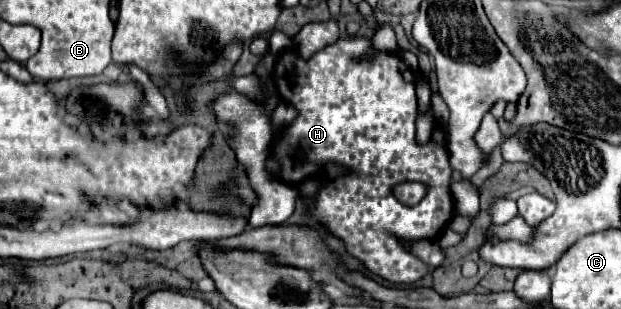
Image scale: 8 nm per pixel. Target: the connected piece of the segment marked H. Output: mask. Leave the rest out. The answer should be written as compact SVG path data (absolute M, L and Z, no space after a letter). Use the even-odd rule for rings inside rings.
M345 38L345 40L337 40L333 46L327 46L327 48L319 50L319 52L313 54L309 60L301 60L299 54L297 54L295 50L293 50L293 52L285 52L283 56L277 58L277 66L275 66L275 72L273 72L273 82L275 82L275 86L277 86L279 96L281 96L285 102L293 104L293 106L299 110L299 116L281 132L281 138L279 138L279 140L275 142L275 146L273 146L273 158L281 164L279 178L281 178L283 182L289 182L289 184L299 184L299 182L303 182L303 180L307 180L307 178L317 178L319 174L323 174L325 162L337 162L337 164L347 166L347 168L351 170L347 176L337 178L337 180L331 180L327 186L323 186L323 188L319 190L319 194L315 196L315 212L311 212L311 216L313 216L315 220L323 222L337 238L341 238L341 240L345 242L347 250L349 250L355 258L359 258L373 274L377 274L377 276L381 276L381 278L385 278L385 280L389 280L389 282L393 282L393 284L397 284L397 282L399 282L399 284L405 284L405 282L415 282L415 280L423 278L423 276L429 272L429 268L427 268L419 258L411 256L411 254L403 248L401 240L435 238L435 236L447 226L447 222L449 222L451 216L453 216L453 208L455 208L455 206L453 206L453 200L451 200L451 194L449 194L451 166L449 166L449 158L447 158L447 150L445 150L445 148L437 146L435 142L429 142L429 144L425 144L425 146L419 146L416 142L417 98L415 73L409 70L409 67L401 60L399 54L375 54L375 58L373 58L371 62L357 62L357 58L363 56L363 54L367 54L369 50L371 50L371 42L369 42L369 40L365 40L365 38ZM407 174L435 174L435 176L411 176L411 180L423 182L423 184L429 186L429 192L427 192L427 196L423 198L423 202L419 202L417 206L411 206L411 208L409 208L409 206L403 206L403 204L393 196L393 192L391 192L391 186L409 180Z

